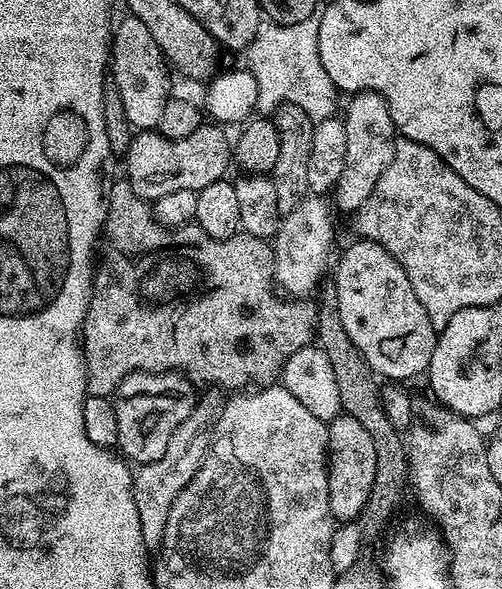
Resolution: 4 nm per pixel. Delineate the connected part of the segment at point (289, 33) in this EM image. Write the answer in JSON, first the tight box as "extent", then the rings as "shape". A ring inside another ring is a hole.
{"extent":[245,16,337,123],"shape":[[[318,16],[301,19],[301,23],[293,23],[292,25],[279,25],[270,19],[260,20],[253,39],[246,47],[245,56],[247,56],[245,69],[251,73],[257,83],[255,109],[260,114],[274,114],[282,103],[288,103],[301,107],[301,111],[305,111],[305,115],[309,115],[312,122],[315,123],[321,122],[327,117],[336,116],[335,97],[337,98],[337,90],[333,79],[329,79],[329,74],[326,73],[325,67],[321,63]]]}

